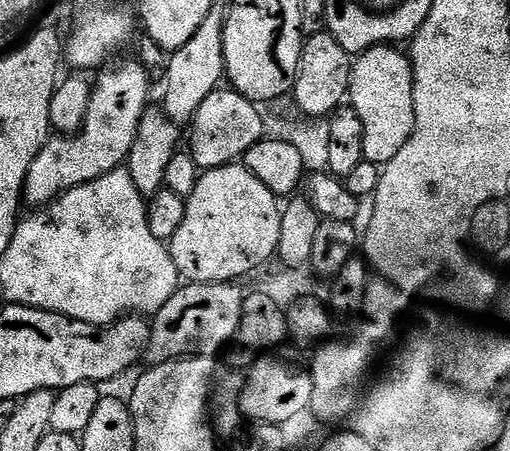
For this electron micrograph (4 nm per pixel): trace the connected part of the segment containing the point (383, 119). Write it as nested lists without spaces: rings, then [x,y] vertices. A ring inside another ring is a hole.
[[[377,44],[367,51],[358,53],[351,70],[351,86],[349,89],[349,103],[353,110],[357,110],[357,118],[361,118],[363,127],[363,154],[366,159],[377,165],[391,160],[409,142],[415,125],[415,107],[413,106],[413,70],[406,51],[398,52],[398,47]]]

